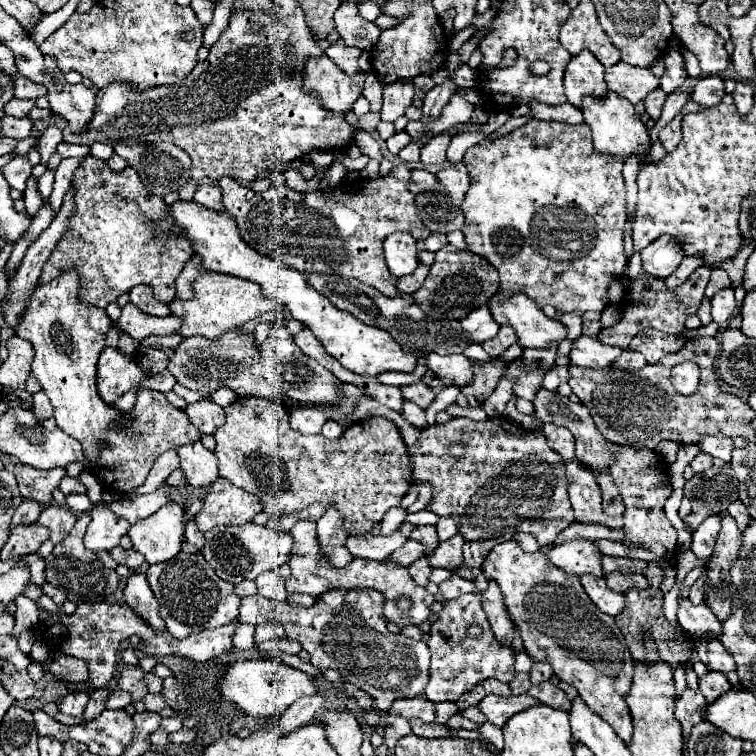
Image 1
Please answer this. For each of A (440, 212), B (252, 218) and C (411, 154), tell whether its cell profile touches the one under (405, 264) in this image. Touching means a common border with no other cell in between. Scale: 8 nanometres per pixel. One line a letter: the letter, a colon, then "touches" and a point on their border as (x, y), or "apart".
A: apart
B: touches (383, 250)
C: apart

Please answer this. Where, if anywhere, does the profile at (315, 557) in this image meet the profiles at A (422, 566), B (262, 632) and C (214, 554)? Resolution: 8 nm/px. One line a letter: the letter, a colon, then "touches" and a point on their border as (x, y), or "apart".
A: touches (413, 578)
B: apart
C: touches (291, 546)

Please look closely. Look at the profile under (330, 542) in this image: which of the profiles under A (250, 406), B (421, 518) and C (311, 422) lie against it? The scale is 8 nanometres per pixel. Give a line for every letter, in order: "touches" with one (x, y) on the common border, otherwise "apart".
A: touches (342, 517)
B: apart
C: apart

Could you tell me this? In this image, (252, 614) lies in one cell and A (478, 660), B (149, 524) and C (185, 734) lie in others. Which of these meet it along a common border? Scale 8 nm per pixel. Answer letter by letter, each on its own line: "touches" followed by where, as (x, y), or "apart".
A: touches (428, 667)
B: apart
C: apart

